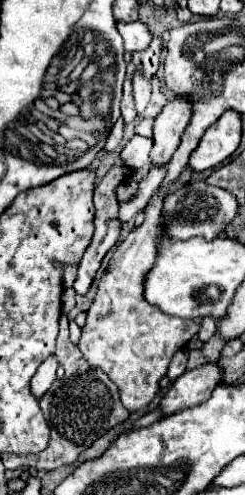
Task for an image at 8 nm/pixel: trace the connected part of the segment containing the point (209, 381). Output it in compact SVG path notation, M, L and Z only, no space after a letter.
M205 363L197 369L185 371L177 381L173 381L171 389L165 393L165 397L159 403L161 415L169 417L177 411L189 409L193 405L199 405L209 399L211 391L219 385L219 371L217 365Z

